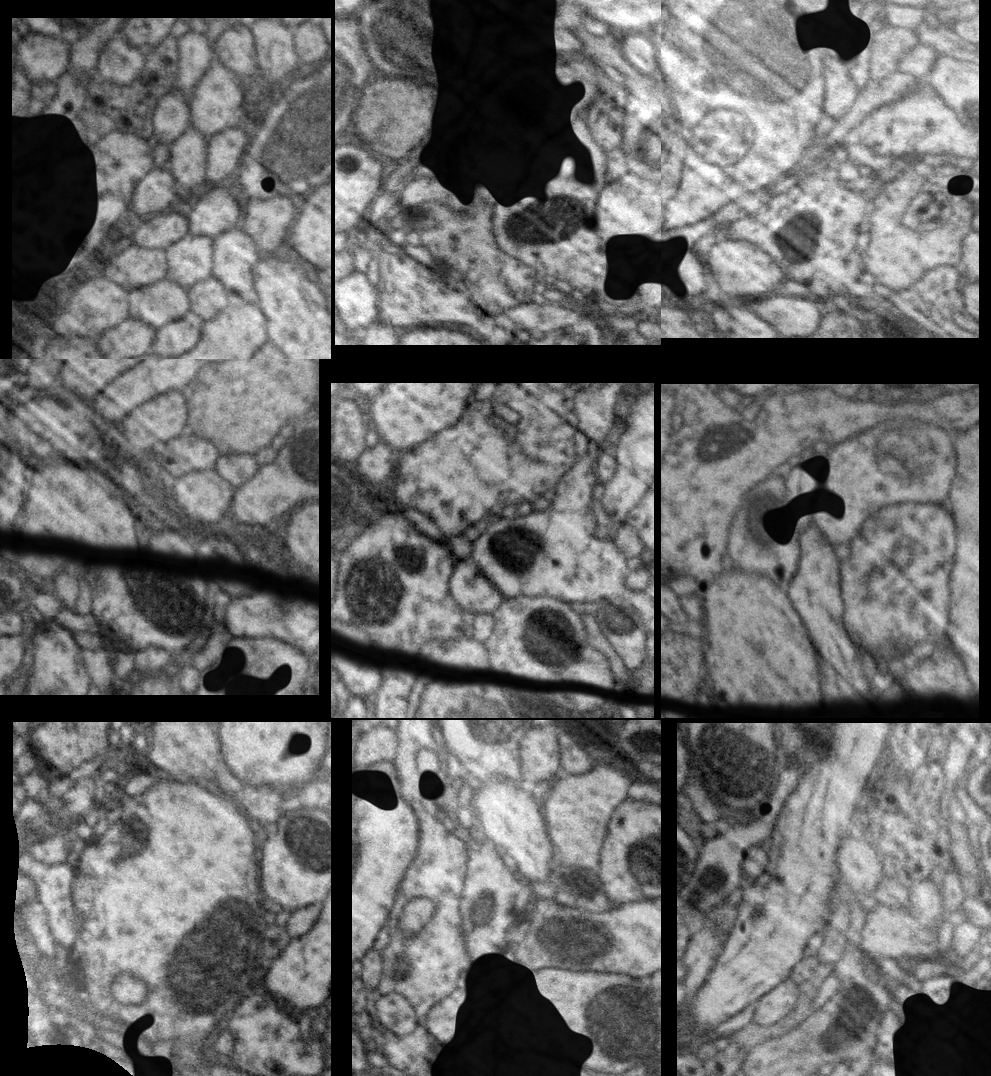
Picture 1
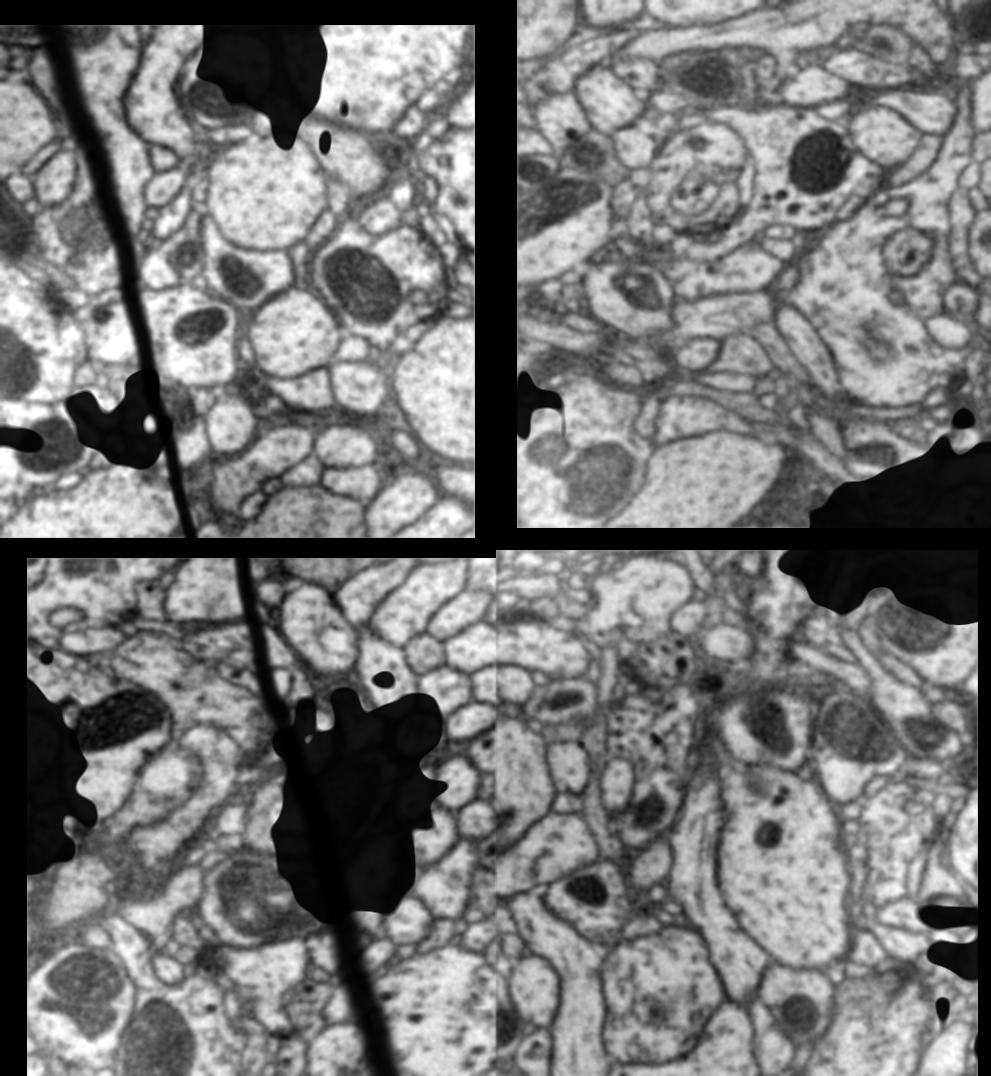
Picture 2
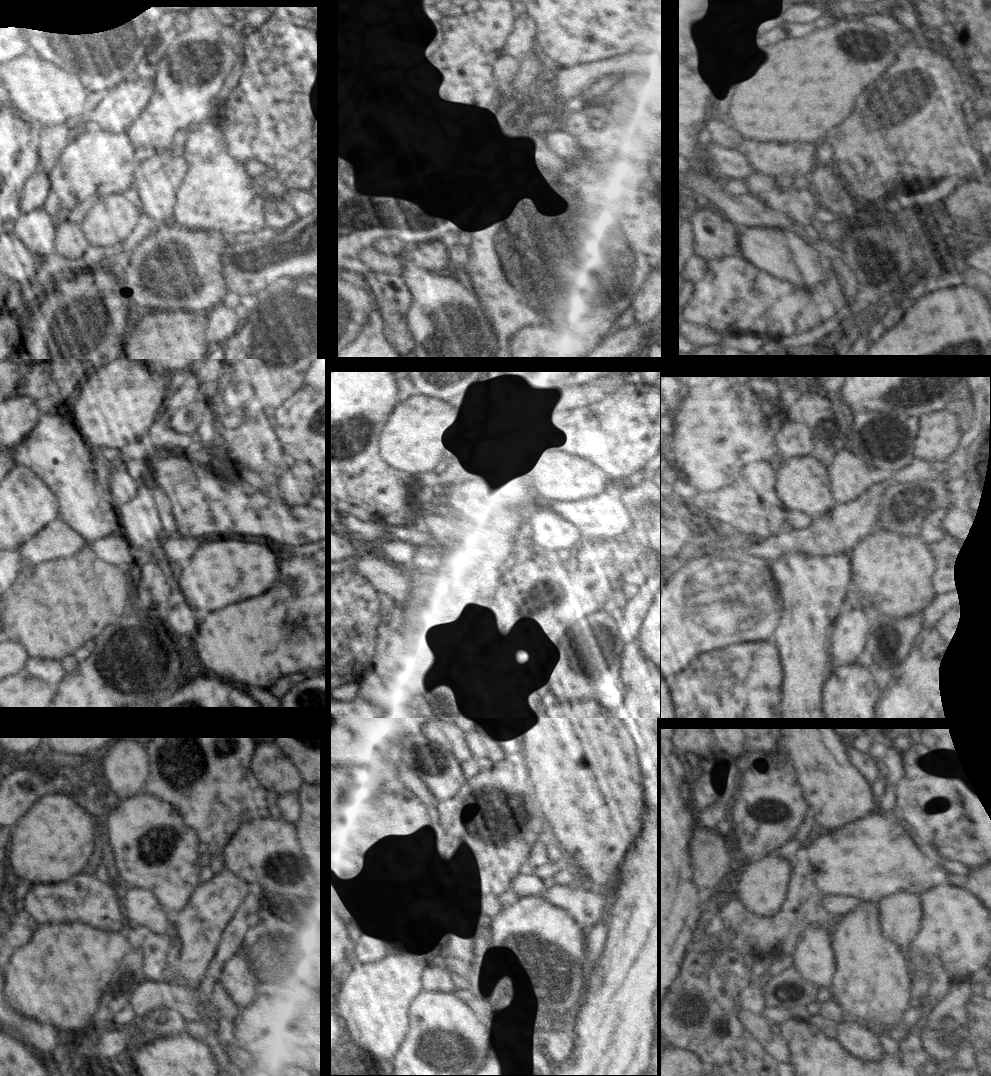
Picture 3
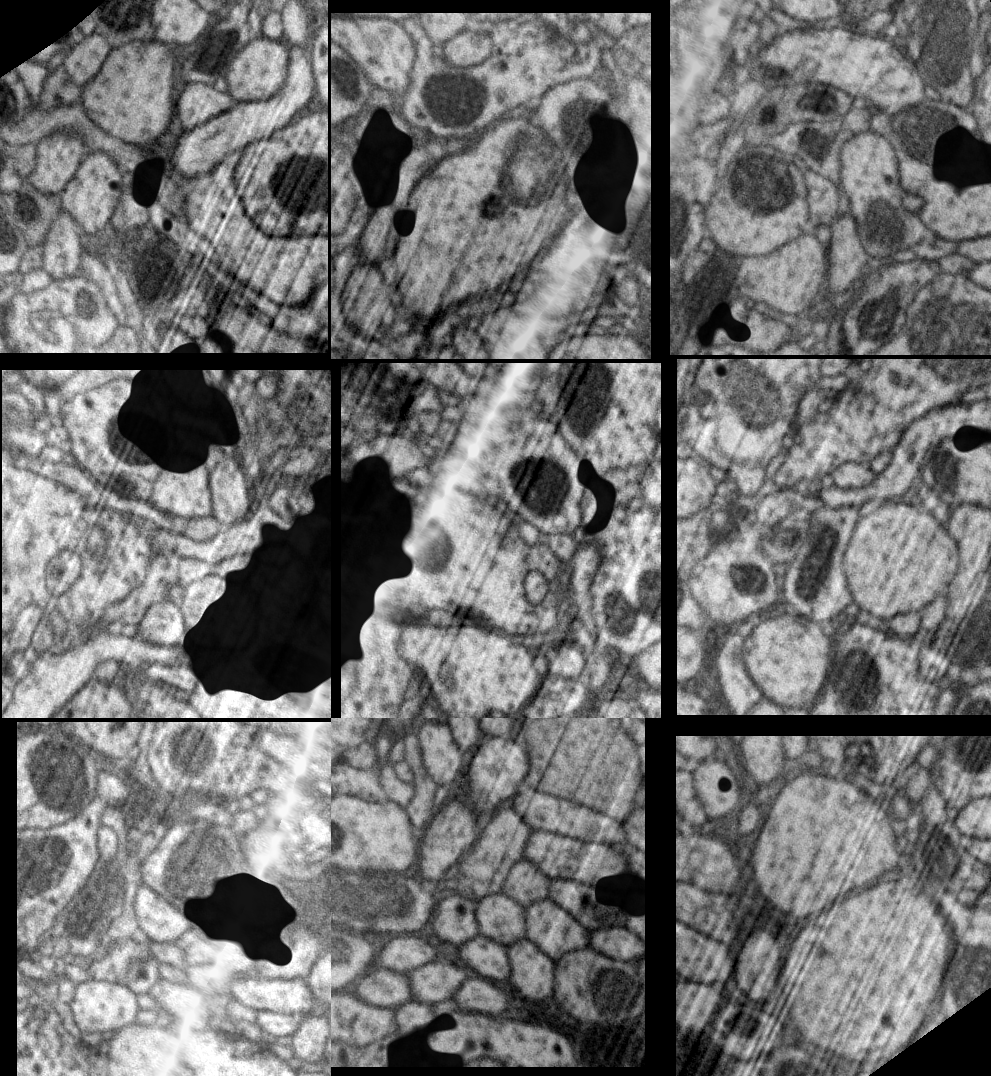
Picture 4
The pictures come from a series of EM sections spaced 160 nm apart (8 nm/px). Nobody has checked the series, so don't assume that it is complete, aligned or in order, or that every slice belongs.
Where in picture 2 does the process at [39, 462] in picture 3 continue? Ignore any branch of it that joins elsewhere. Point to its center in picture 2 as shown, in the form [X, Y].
[311, 621]

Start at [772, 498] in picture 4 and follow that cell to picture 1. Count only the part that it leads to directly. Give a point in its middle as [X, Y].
[362, 676]

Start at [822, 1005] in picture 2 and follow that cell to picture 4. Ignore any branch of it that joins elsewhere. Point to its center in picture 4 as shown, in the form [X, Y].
[368, 310]

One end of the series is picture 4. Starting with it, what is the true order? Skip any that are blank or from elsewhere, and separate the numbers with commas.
4, 2, 1, 3

